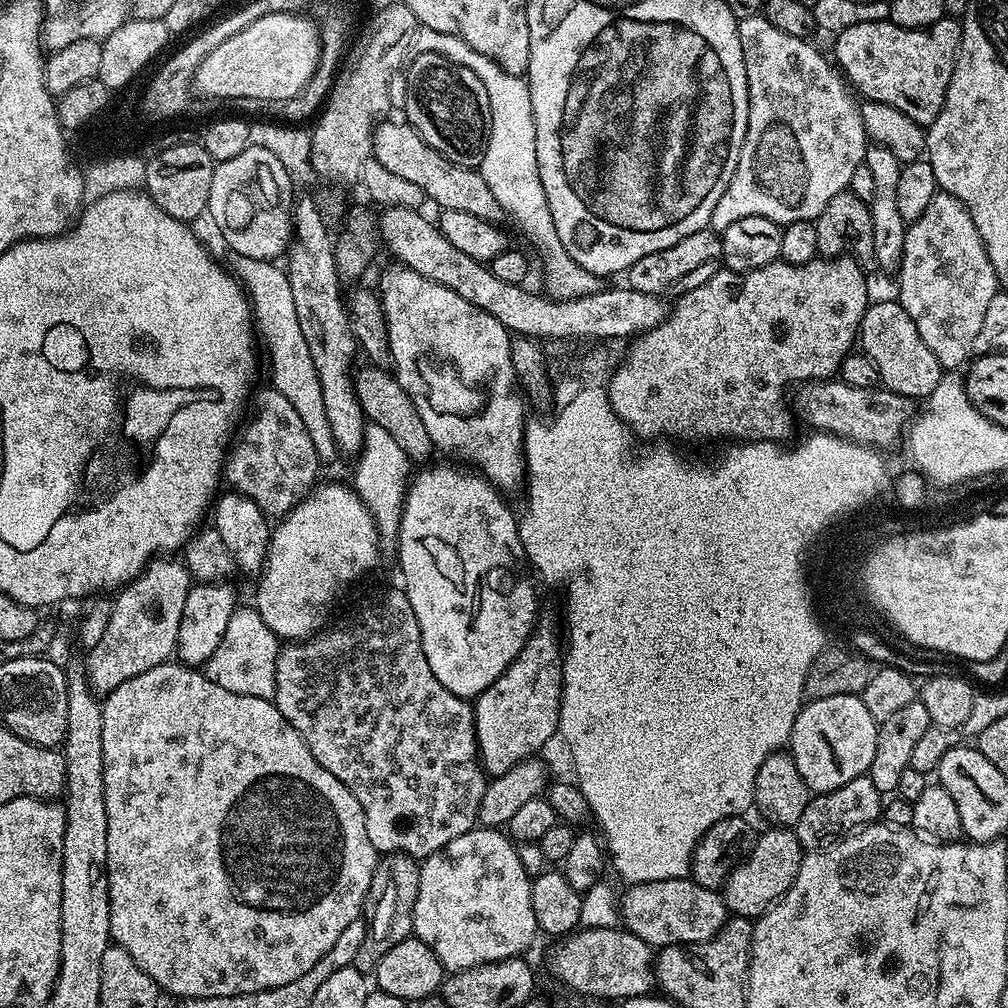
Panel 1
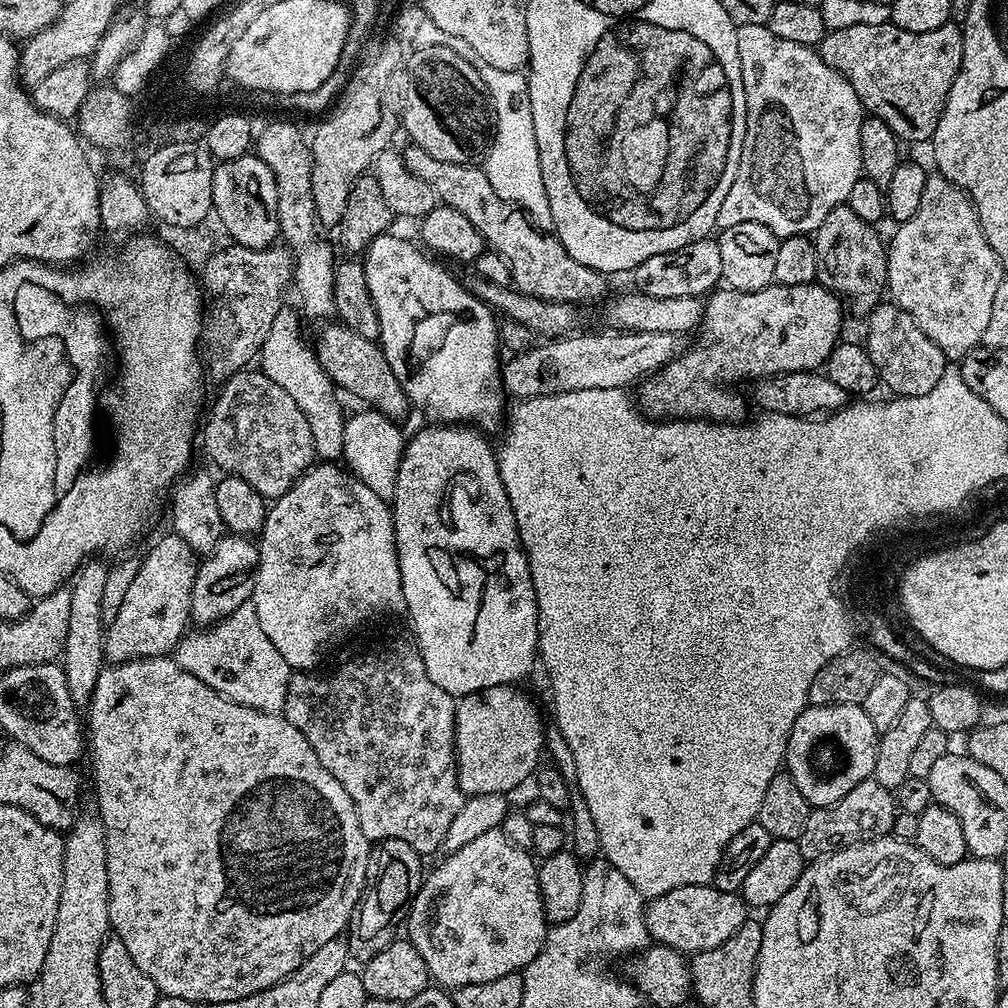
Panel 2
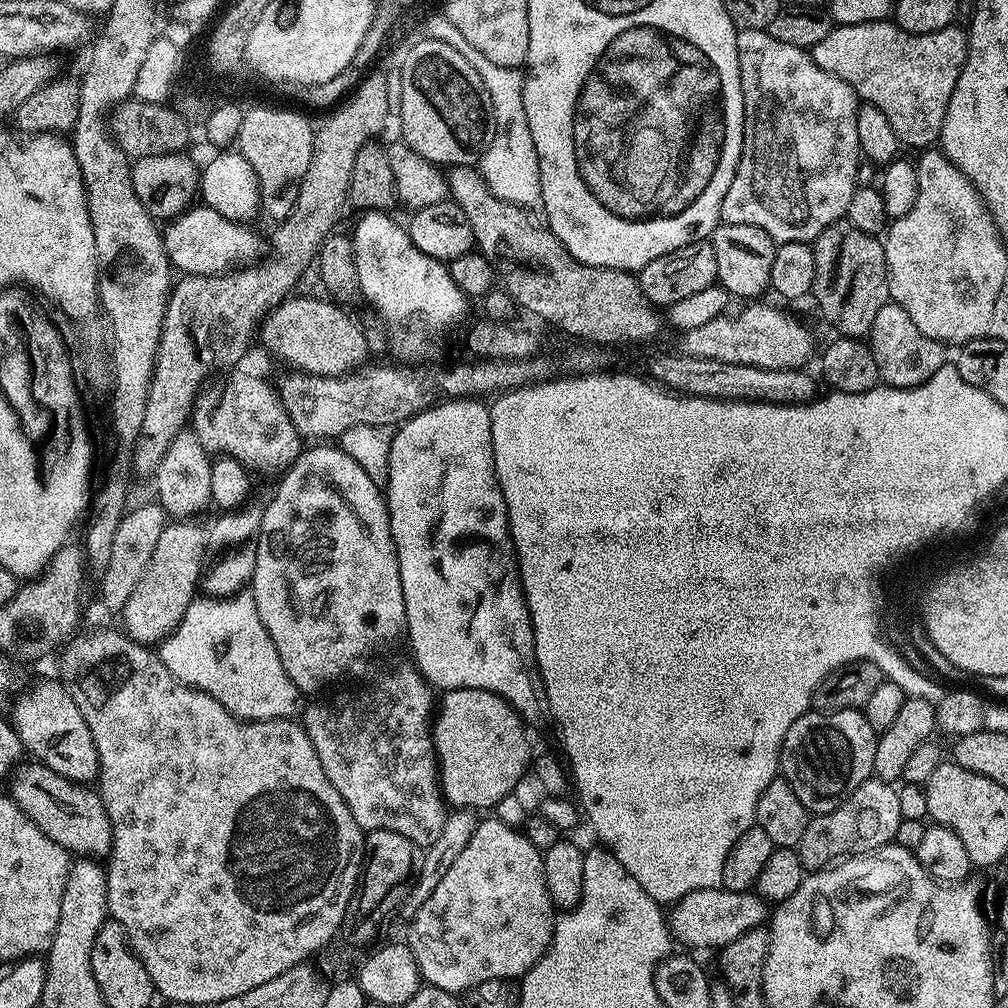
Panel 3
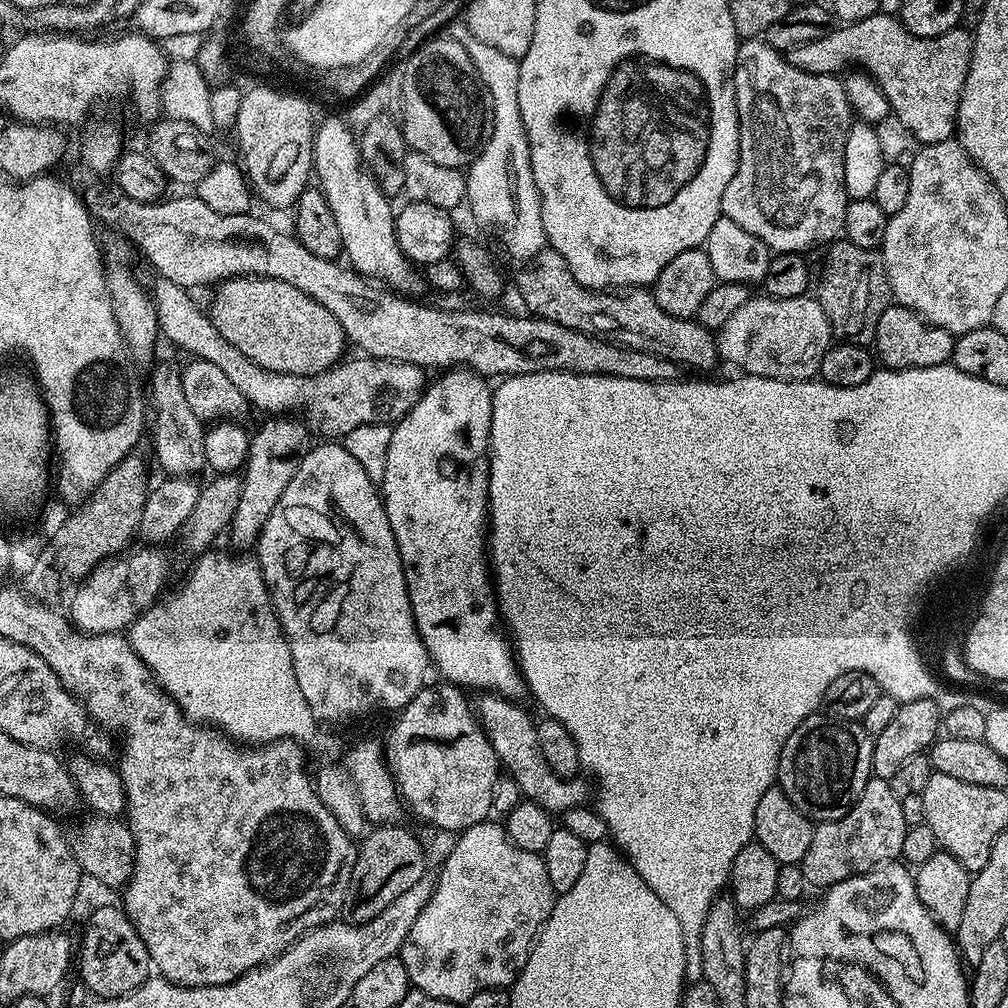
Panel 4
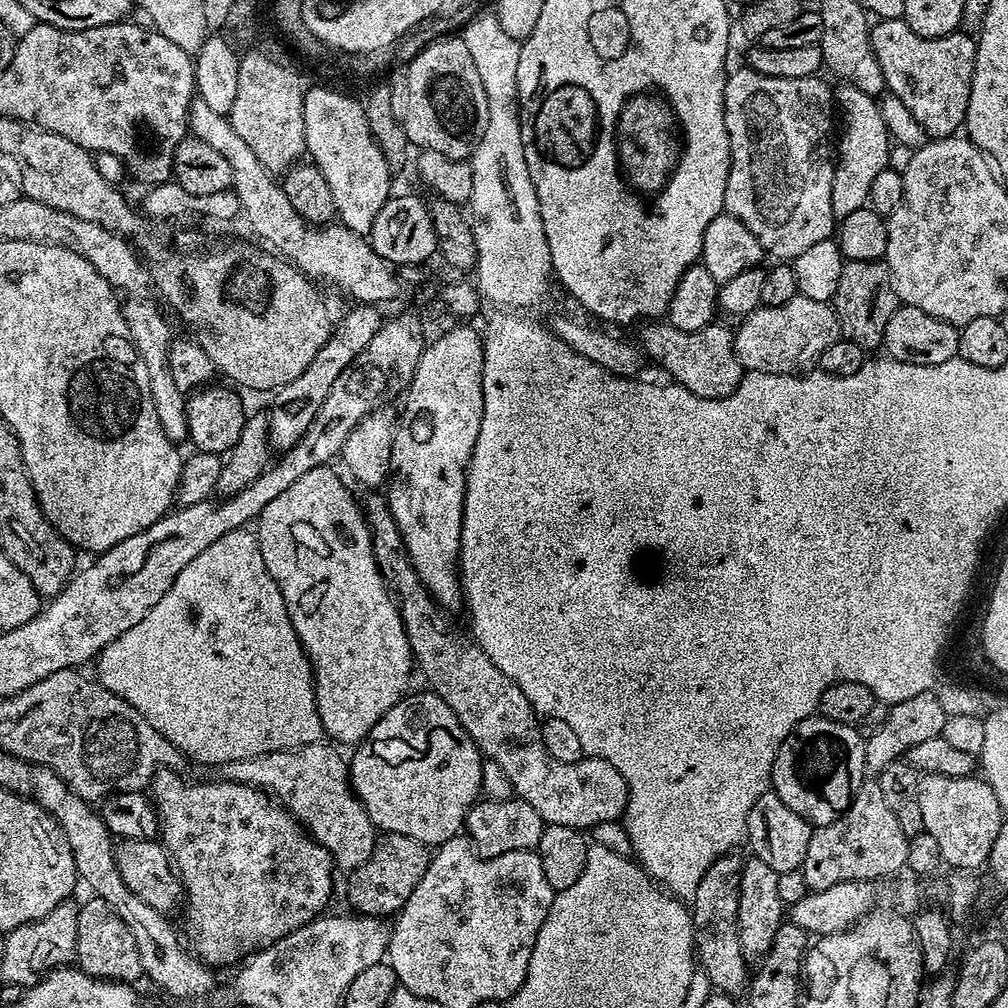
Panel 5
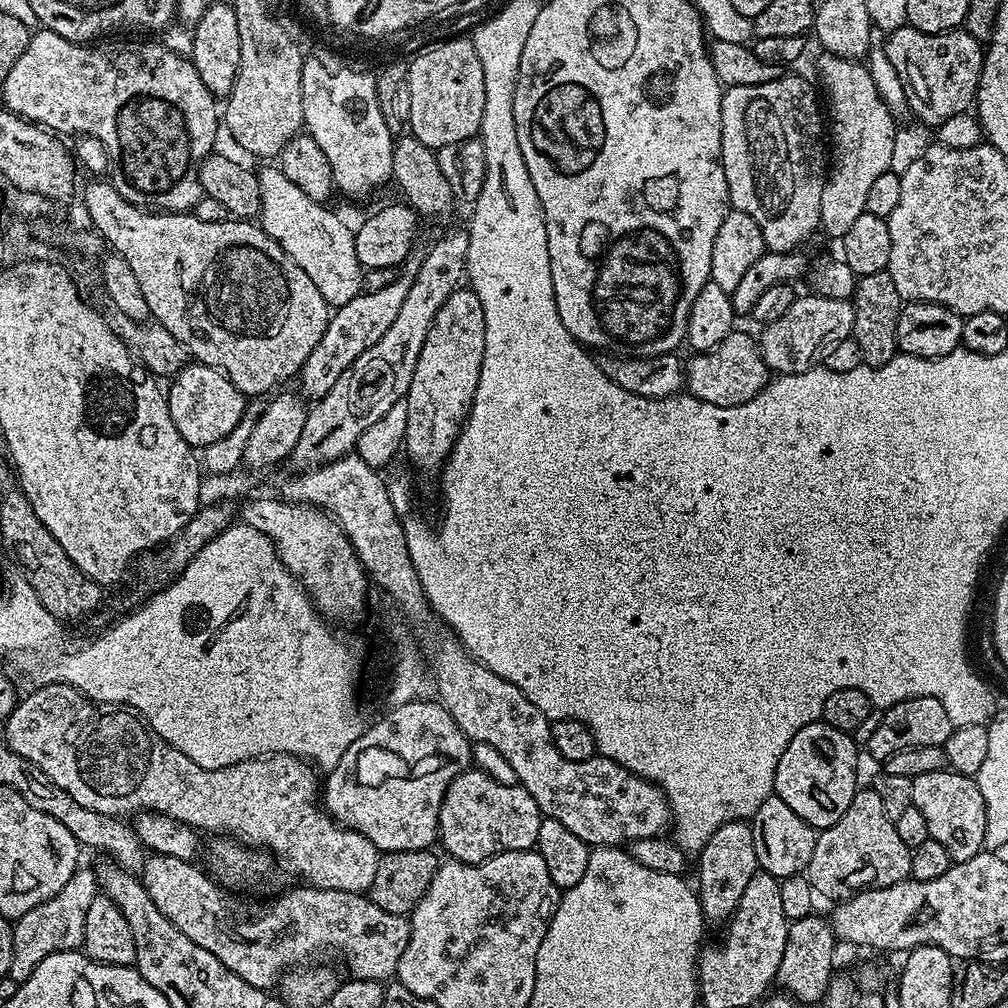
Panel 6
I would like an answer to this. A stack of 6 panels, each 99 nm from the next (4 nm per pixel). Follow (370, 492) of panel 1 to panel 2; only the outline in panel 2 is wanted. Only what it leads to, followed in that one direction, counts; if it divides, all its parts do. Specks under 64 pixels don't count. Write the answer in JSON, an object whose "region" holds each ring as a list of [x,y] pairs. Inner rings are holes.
{"region":[[[367,411],[356,412],[343,421],[342,458],[344,454],[345,460],[343,463],[350,469],[352,475],[359,478],[366,486],[370,486],[370,490],[374,490],[378,498],[388,502],[396,494],[396,479],[400,469],[400,459],[404,456],[406,436],[400,433],[397,421],[378,411]]]}

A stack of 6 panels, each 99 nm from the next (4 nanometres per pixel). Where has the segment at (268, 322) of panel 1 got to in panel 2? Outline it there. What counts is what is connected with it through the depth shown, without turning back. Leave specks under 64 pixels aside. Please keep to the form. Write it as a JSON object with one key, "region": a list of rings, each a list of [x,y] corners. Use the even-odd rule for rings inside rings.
{"region":[[[288,306],[281,307],[281,310],[275,314],[270,332],[260,350],[258,364],[264,375],[277,383],[286,394],[290,395],[290,398],[294,398],[298,408],[306,415],[317,457],[322,460],[335,459],[338,454],[337,442],[340,438],[344,414],[341,414],[334,394],[335,385],[323,366],[319,364],[315,351],[304,342],[300,334],[298,318]]]}

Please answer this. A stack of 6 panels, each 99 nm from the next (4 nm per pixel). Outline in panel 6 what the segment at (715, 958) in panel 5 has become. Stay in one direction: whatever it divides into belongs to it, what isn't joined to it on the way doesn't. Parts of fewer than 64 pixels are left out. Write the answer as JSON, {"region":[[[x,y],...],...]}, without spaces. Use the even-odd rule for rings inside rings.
{"region":[[[735,820],[718,826],[718,830],[714,830],[714,834],[710,834],[710,842],[706,842],[706,846],[702,846],[698,860],[700,860],[700,865],[696,868],[696,876],[700,879],[700,884],[698,883],[700,909],[705,921],[712,923],[713,920],[714,923],[723,925],[731,920],[738,902],[742,902],[742,893],[746,891],[750,878],[754,878],[754,874],[758,871],[751,823],[748,820]]]}

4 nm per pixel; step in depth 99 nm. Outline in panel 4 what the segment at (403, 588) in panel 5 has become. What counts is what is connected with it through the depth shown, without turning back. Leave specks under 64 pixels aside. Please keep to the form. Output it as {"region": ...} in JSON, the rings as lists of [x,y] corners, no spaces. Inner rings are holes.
{"region":[[[484,694],[481,700],[474,704],[474,712],[478,723],[484,729],[494,754],[500,760],[500,767],[520,788],[521,797],[531,803],[541,804],[549,814],[562,814],[571,808],[582,808],[589,803],[590,788],[580,781],[580,778],[563,780],[546,766],[546,758],[538,750],[537,721],[531,720],[520,709],[521,705],[514,700],[507,700],[505,696]]]}

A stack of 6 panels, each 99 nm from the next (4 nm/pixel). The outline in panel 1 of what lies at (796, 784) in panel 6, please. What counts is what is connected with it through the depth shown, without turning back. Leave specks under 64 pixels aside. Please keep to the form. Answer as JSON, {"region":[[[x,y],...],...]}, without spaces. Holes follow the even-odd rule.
{"region":[[[838,694],[834,698],[808,700],[796,715],[790,754],[809,793],[838,790],[838,786],[846,786],[846,782],[854,782],[854,778],[865,775],[874,762],[877,727],[878,721],[870,718],[870,710],[866,710],[859,695]]]}

